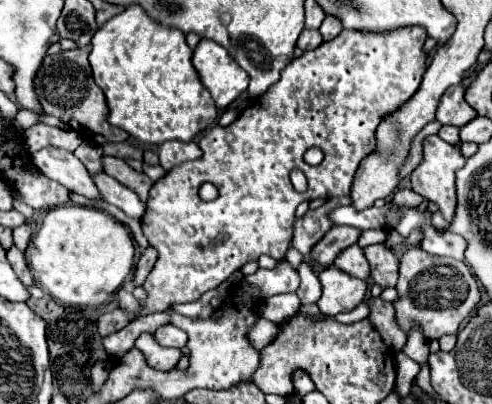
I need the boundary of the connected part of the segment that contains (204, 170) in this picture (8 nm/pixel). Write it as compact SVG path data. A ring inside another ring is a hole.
M418 26L396 28L394 32L342 30L334 40L322 42L318 48L308 50L304 56L292 60L282 70L278 84L254 100L254 104L248 106L236 122L226 128L214 126L210 132L206 132L198 140L202 158L172 168L150 188L142 230L150 246L156 248L160 256L142 284L148 296L140 300L142 308L138 312L128 314L130 320L164 312L180 302L196 302L204 292L218 288L232 272L240 270L250 260L258 260L262 254L282 260L290 248L294 212L300 202L350 196L358 164L376 152L378 124L384 116L406 104L420 88L422 74L426 70L426 38L426 28ZM312 146L324 152L324 160L318 166L308 166L302 160L304 152ZM292 168L300 168L306 174L308 192L300 194L292 188ZM204 182L212 182L218 188L216 200L200 200L198 190Z

